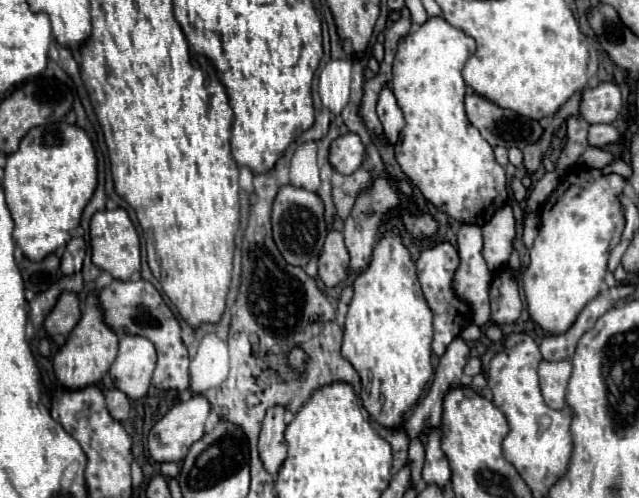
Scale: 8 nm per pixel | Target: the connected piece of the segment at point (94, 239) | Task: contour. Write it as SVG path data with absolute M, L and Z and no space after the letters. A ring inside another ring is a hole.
M113 209L113 211L99 211L91 219L91 247L93 247L93 263L109 271L115 279L127 281L133 273L139 273L141 269L141 243L135 225L131 223L125 209Z

